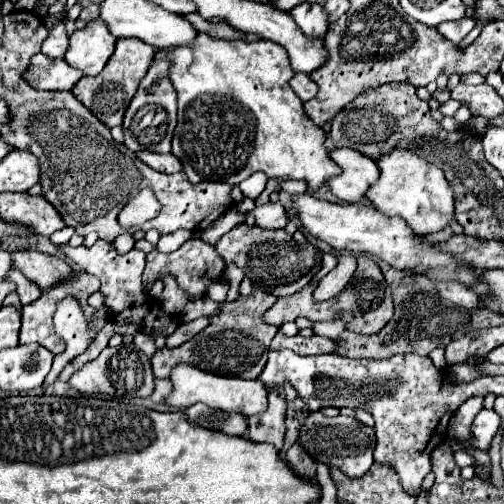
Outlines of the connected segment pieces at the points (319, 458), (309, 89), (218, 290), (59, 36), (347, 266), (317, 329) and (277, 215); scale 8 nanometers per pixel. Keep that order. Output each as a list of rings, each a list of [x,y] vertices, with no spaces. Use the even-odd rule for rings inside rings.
[[[314,411],[302,423],[298,443],[316,463],[324,463],[328,467],[338,467],[342,473],[346,473],[350,477],[362,477],[374,463],[374,459],[372,459],[374,445],[376,445],[374,431],[352,417],[342,417],[342,415],[326,417],[324,413]]]
[[[296,73],[294,77],[292,77],[292,81],[290,81],[290,87],[294,89],[294,93],[302,99],[302,101],[308,101],[308,99],[312,99],[316,93],[318,93],[318,87],[316,87],[316,83],[310,79],[310,75],[306,75],[306,73]]]
[[[210,283],[206,289],[206,295],[214,301],[226,301],[228,295],[228,285],[224,287],[224,283]]]
[[[54,23],[54,27],[48,31],[48,37],[42,43],[42,53],[48,57],[62,57],[68,49],[68,35],[64,23]]]
[[[336,255],[336,259],[338,259],[338,265],[326,277],[320,279],[320,283],[314,291],[316,301],[328,301],[334,295],[338,295],[356,271],[356,257],[354,255]]]
[[[344,321],[314,322],[312,330],[316,335],[336,338],[340,333],[346,330]]]
[[[282,203],[258,205],[254,209],[254,215],[256,215],[256,225],[266,227],[266,229],[282,229],[288,223],[286,209],[282,207]]]

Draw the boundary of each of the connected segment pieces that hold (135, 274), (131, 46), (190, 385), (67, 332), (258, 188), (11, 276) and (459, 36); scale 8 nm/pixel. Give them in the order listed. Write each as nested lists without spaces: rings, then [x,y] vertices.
[[[98,239],[94,243],[94,247],[86,249],[86,247],[70,247],[70,245],[60,245],[60,249],[86,273],[98,277],[102,281],[100,285],[100,293],[106,297],[104,305],[112,311],[112,319],[116,319],[116,323],[124,325],[124,323],[136,323],[140,329],[144,327],[146,319],[148,319],[148,329],[144,329],[142,333],[148,333],[150,337],[158,337],[158,335],[172,335],[172,331],[176,331],[176,327],[182,325],[182,321],[178,321],[178,315],[174,317],[172,313],[162,311],[160,303],[148,297],[146,293],[142,293],[142,271],[146,265],[146,253],[132,249],[130,253],[120,255],[112,243]]]
[[[118,39],[116,43],[116,51],[114,55],[110,57],[110,61],[106,63],[104,71],[96,77],[82,77],[72,93],[76,95],[76,99],[88,107],[106,127],[116,127],[116,125],[122,125],[122,119],[124,119],[124,113],[128,109],[128,103],[132,101],[140,81],[144,79],[152,59],[154,59],[154,53],[156,49],[140,39]]]
[[[180,363],[172,369],[170,375],[172,381],[172,391],[164,399],[166,405],[174,409],[188,409],[190,405],[196,403],[206,403],[212,409],[222,409],[222,411],[238,411],[246,417],[262,413],[268,407],[268,391],[262,381],[244,381],[244,379],[228,379],[222,375],[212,375],[208,371],[200,371],[198,367],[192,367],[190,363]]]
[[[68,295],[58,303],[58,309],[54,313],[54,329],[64,339],[66,351],[54,357],[52,371],[48,373],[44,385],[54,383],[58,373],[66,367],[66,363],[88,349],[88,345],[94,341],[94,337],[98,335],[106,321],[108,321],[106,307],[100,307],[92,317],[86,317],[74,295]]]
[[[252,173],[252,175],[250,175],[246,181],[242,181],[238,187],[242,189],[242,193],[244,193],[246,197],[258,199],[260,193],[264,191],[264,187],[266,187],[266,181],[268,181],[268,177],[266,177],[264,173]]]
[[[12,269],[10,273],[6,273],[4,281],[12,281],[12,283],[16,285],[16,291],[18,291],[18,295],[20,295],[22,305],[28,305],[28,303],[32,303],[36,297],[42,295],[40,287],[36,287],[36,283],[32,283],[30,279],[26,279],[18,269]]]
[[[464,17],[464,19],[460,19],[460,21],[448,21],[448,23],[440,23],[436,29],[446,37],[446,39],[450,39],[452,43],[460,43],[470,31],[472,31],[472,27],[476,25],[476,21],[474,19],[470,19],[470,17]]]

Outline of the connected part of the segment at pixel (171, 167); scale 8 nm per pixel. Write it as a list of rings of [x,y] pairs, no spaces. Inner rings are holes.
[[[142,151],[142,153],[136,153],[148,167],[160,171],[160,173],[178,173],[182,171],[182,163],[172,155],[160,155],[160,153],[152,153],[152,151]]]

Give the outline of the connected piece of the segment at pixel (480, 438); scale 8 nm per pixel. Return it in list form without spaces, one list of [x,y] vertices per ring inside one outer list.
[[[482,409],[472,423],[472,445],[480,449],[490,449],[498,427],[500,417],[492,409]]]

